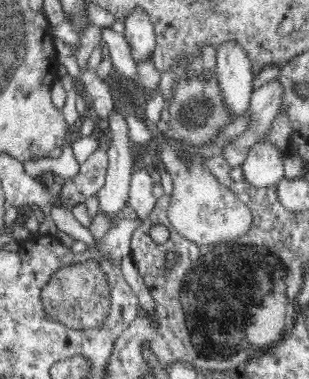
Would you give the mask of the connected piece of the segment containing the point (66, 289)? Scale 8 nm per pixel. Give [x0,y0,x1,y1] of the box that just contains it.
[39,257,111,329]

